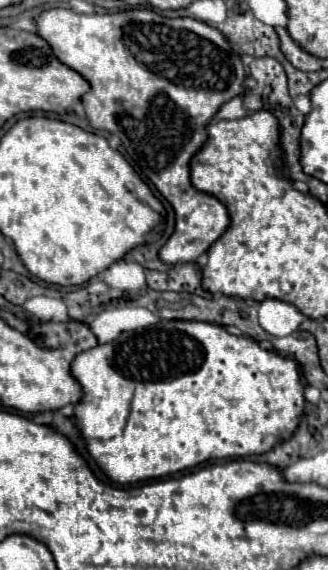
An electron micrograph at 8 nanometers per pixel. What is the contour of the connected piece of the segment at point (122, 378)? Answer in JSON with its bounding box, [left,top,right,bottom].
[71,320,307,484]

